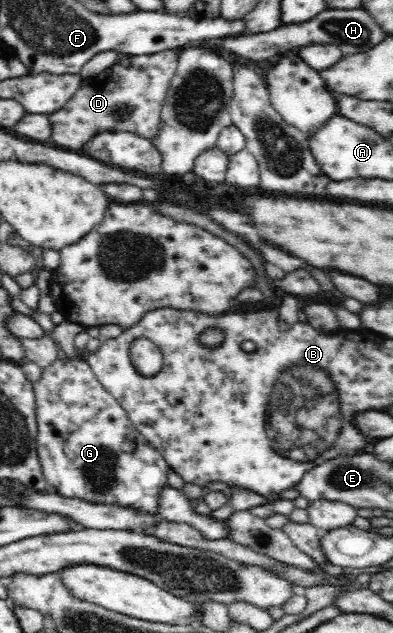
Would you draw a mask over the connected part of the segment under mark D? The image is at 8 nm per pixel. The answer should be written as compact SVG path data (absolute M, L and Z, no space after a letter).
M172 50L153 55L121 54L112 67L92 76L62 109L50 115L54 127L50 139L54 145L70 150L86 145L98 131L129 131L143 138L154 139L161 126L162 104L177 67L178 55Z

